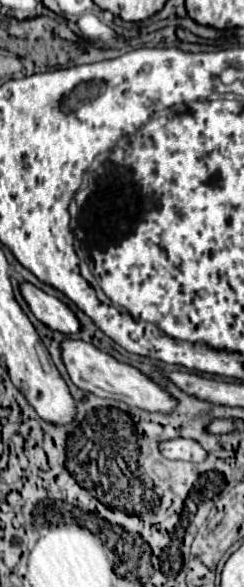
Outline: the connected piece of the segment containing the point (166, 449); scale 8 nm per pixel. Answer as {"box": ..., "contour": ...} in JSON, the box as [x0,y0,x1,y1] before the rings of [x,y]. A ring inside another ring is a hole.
{"box":[160,437,208,463],"contour":[[[176,437],[176,439],[160,443],[160,453],[166,459],[192,461],[192,463],[202,463],[208,457],[206,449],[200,443],[196,443],[194,439],[184,439],[184,437]]]}

